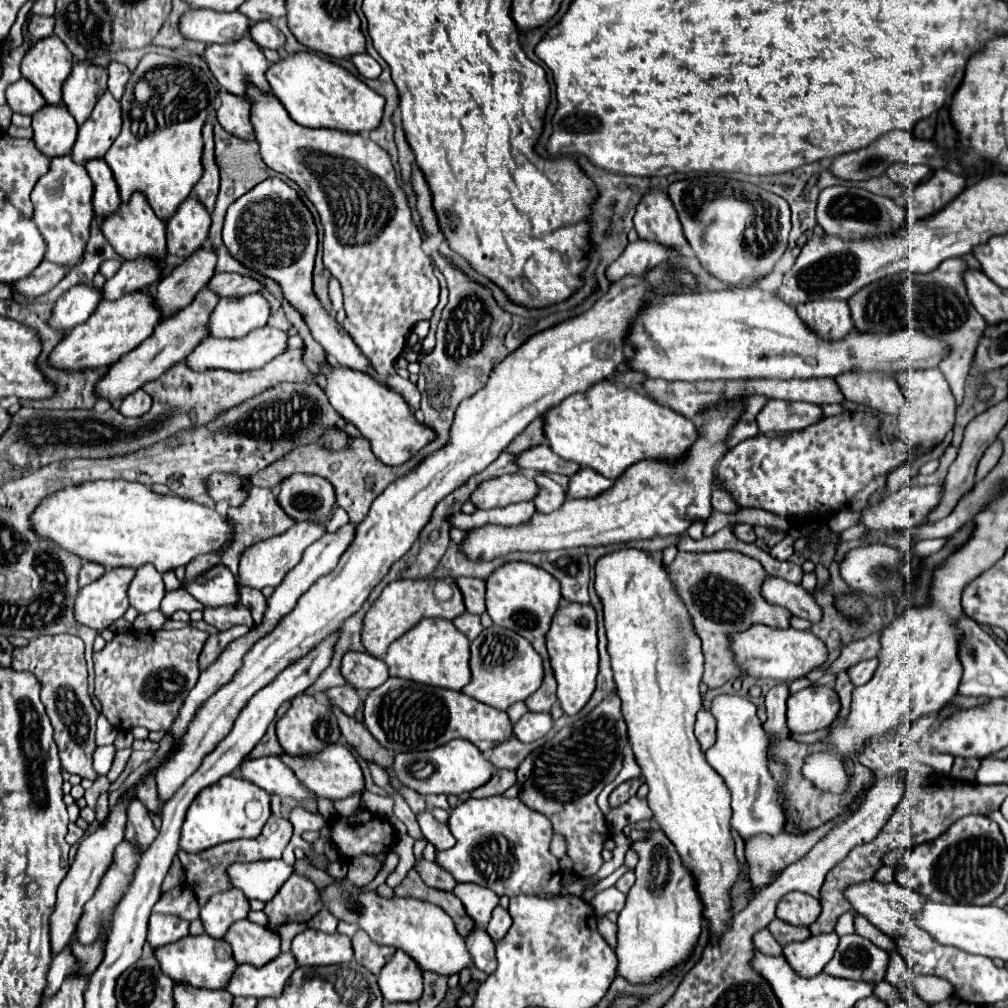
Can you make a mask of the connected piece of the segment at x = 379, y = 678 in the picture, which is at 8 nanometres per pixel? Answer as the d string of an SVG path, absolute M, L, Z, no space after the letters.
M348 651L342 657L342 675L354 689L376 689L388 679L386 663L372 657L370 653Z

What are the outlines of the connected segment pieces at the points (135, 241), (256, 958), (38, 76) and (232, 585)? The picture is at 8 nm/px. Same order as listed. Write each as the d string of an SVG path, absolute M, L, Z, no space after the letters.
M134 193L130 203L120 205L120 209L108 217L102 225L102 233L108 239L108 243L114 247L114 251L126 259L138 259L138 257L148 257L154 261L164 261L166 259L166 229L164 223L154 215L152 207L144 199L142 193Z
M248 919L236 921L228 929L224 939L232 945L234 959L238 963L250 963L260 967L272 961L272 957L280 955L280 935Z
M50 35L24 55L20 69L22 77L42 93L48 105L58 105L62 103L62 85L70 77L72 65L72 53L56 35Z
M222 563L214 565L214 569L208 569L204 577L196 577L196 581L184 585L184 589L206 607L236 605L240 601L236 577Z

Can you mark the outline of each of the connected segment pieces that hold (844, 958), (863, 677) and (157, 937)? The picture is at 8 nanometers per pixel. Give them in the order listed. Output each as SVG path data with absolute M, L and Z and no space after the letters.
M854 933L840 937L840 945L832 961L824 967L824 971L832 977L880 983L886 979L888 963L888 951L876 947L866 937Z
M874 657L874 659L866 659L866 661L860 661L854 667L850 667L848 677L850 677L852 685L864 685L866 681L870 681L870 677L876 671L876 665L878 665L878 659Z
M156 913L150 915L148 943L154 949L174 943L186 935L188 935L188 921L182 921L178 917L170 917L170 915L156 915Z

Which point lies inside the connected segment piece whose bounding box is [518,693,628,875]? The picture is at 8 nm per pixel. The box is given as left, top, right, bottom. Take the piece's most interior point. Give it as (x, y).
(561, 779)

